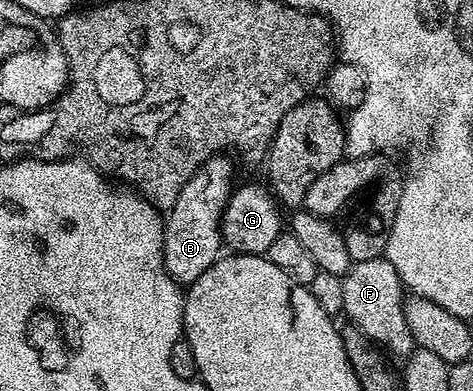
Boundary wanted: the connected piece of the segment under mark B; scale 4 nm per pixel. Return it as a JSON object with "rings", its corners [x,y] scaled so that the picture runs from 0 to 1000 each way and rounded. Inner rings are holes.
{"rings":[[[461,396],[438,407],[423,432],[378,488],[378,509],[353,537],[347,558],[345,673],[357,708],[376,731],[397,734],[438,683],[455,675],[471,637],[467,614],[467,552],[493,496],[493,422],[482,399]],[[467,637],[467,639],[465,639]]]}

